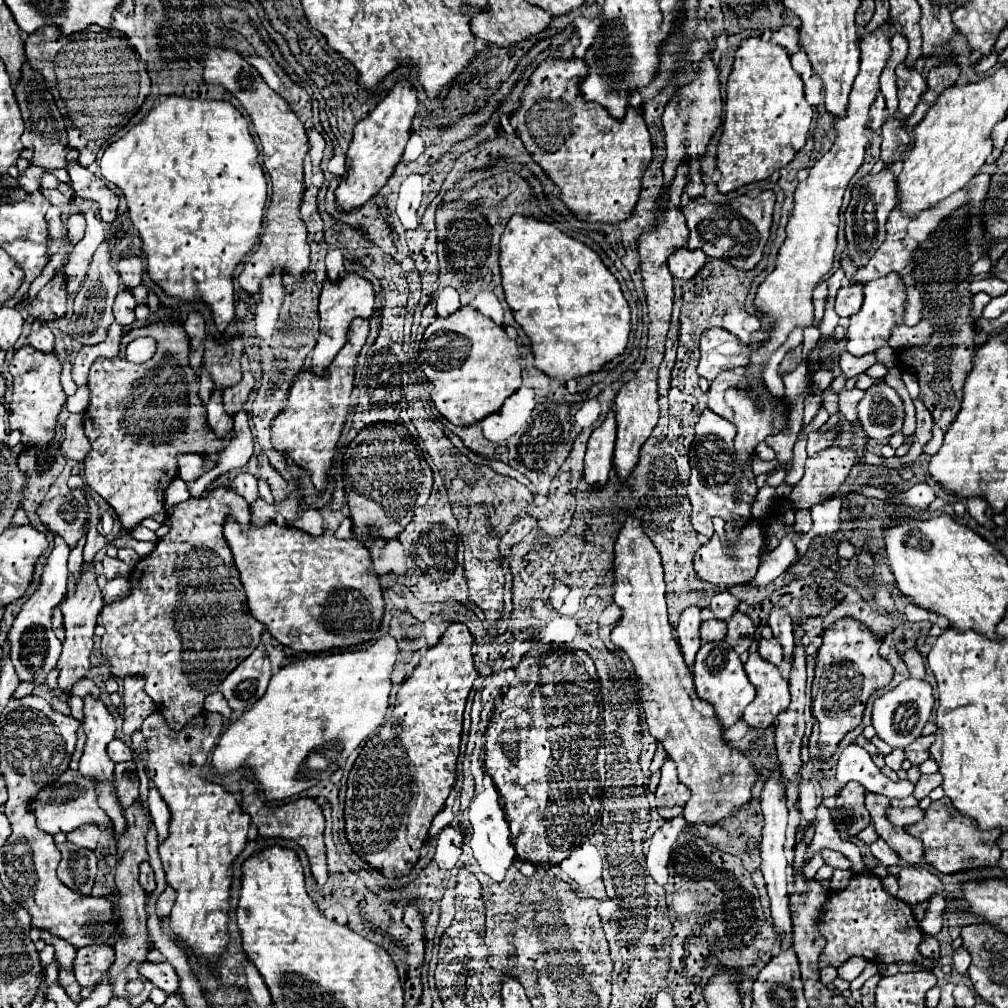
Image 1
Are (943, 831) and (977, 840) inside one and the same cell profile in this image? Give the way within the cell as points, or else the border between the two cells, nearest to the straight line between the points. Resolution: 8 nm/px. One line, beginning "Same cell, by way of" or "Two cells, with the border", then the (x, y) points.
Same cell, by way of (960, 838)

